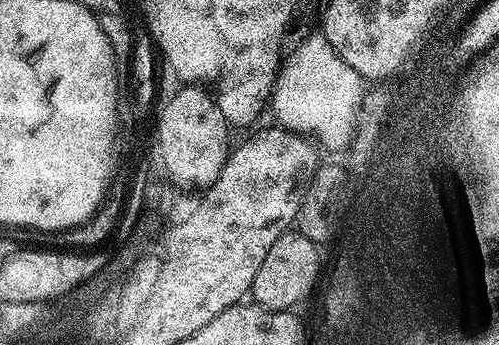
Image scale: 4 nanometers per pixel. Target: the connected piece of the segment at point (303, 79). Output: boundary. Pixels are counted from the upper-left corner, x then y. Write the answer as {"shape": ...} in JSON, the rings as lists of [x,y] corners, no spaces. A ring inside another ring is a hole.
{"shape":[[[321,34],[308,37],[278,72],[270,106],[282,128],[320,140],[330,150],[343,150],[352,142],[356,116],[364,99],[364,79],[345,64]]]}

